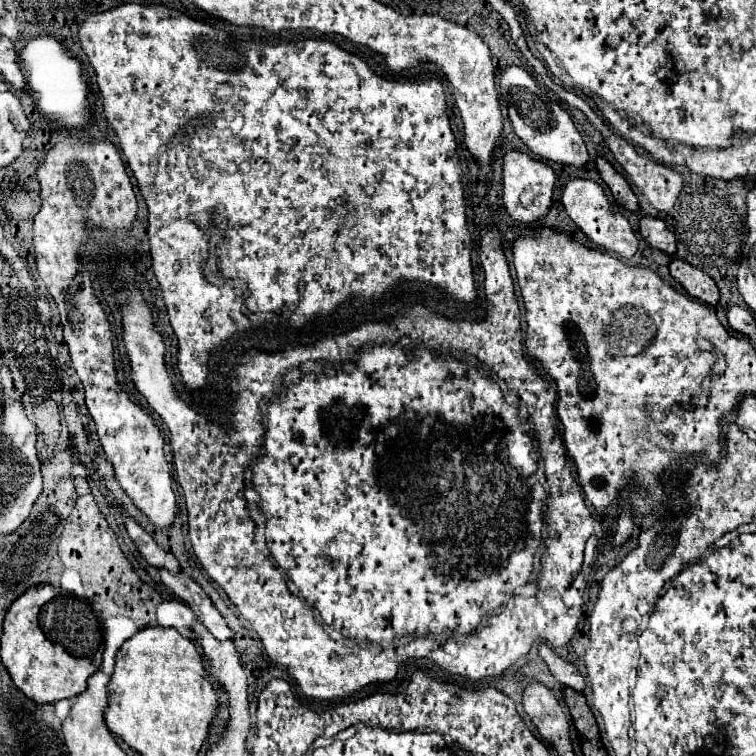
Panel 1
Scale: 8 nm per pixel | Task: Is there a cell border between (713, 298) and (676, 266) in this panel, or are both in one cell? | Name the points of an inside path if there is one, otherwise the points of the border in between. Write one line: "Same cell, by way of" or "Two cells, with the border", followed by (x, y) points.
Same cell, by way of (713, 296), (698, 279)

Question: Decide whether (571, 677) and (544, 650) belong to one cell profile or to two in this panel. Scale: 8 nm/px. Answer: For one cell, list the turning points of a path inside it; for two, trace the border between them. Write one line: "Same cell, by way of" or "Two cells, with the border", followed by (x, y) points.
Same cell, by way of (570, 678)

